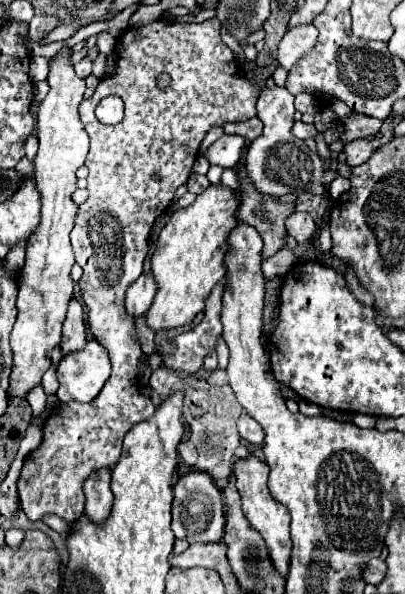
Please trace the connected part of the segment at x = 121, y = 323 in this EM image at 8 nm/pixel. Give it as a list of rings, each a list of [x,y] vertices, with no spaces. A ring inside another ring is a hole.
[[[216,18],[204,20],[204,22],[200,22],[200,24],[196,24],[196,22],[166,22],[166,20],[158,20],[158,22],[152,22],[152,24],[142,26],[142,28],[138,28],[138,30],[136,30],[136,28],[128,28],[128,30],[120,36],[120,40],[118,40],[118,44],[116,44],[116,54],[118,54],[118,72],[116,72],[112,78],[102,78],[100,84],[98,84],[98,88],[96,88],[96,92],[94,92],[94,96],[92,96],[90,100],[82,100],[82,104],[80,104],[80,118],[82,118],[82,124],[84,124],[84,128],[86,128],[86,132],[88,132],[88,136],[90,136],[90,152],[88,152],[88,158],[86,158],[86,166],[88,166],[88,170],[90,170],[90,174],[88,174],[88,200],[86,200],[84,204],[80,204],[80,214],[78,214],[78,218],[76,218],[76,226],[74,226],[74,230],[70,232],[72,248],[74,248],[74,254],[76,254],[76,264],[80,264],[82,270],[84,270],[84,274],[82,274],[82,278],[80,278],[80,288],[82,288],[84,304],[86,304],[86,310],[88,310],[88,312],[86,312],[88,328],[90,328],[92,336],[94,336],[96,340],[100,340],[100,344],[106,346],[106,350],[108,350],[108,354],[110,354],[110,362],[112,362],[112,376],[108,378],[108,384],[104,384],[102,392],[100,392],[92,402],[86,402],[86,404],[82,404],[82,402],[58,404],[58,406],[54,408],[54,412],[50,414],[50,418],[46,420],[46,424],[44,424],[44,438],[42,438],[42,444],[40,444],[34,452],[30,452],[30,454],[24,458],[24,466],[22,466],[22,472],[20,472],[20,478],[18,478],[18,494],[20,494],[20,506],[22,506],[22,510],[26,512],[26,516],[28,516],[30,520],[42,520],[42,516],[46,516],[48,512],[54,512],[54,514],[58,514],[60,518],[64,518],[64,520],[70,522],[70,524],[76,522],[76,520],[84,514],[84,502],[86,502],[86,496],[84,496],[84,482],[86,482],[90,476],[94,476],[96,472],[100,472],[102,468],[112,470],[112,468],[118,464],[118,460],[120,460],[120,454],[122,454],[122,440],[124,440],[126,432],[128,432],[134,424],[138,424],[138,422],[142,422],[142,420],[148,420],[148,418],[154,414],[156,408],[154,408],[152,400],[150,400],[148,396],[142,396],[142,394],[138,392],[138,360],[140,360],[140,356],[142,356],[142,350],[140,350],[138,336],[136,336],[136,330],[134,330],[134,318],[128,316],[126,310],[124,310],[124,292],[126,292],[126,288],[142,274],[144,258],[146,258],[146,254],[148,254],[148,238],[150,238],[152,224],[154,224],[154,220],[166,210],[166,206],[170,204],[174,192],[176,192],[182,184],[186,184],[186,180],[188,180],[188,176],[190,176],[190,170],[192,170],[192,164],[194,164],[196,154],[198,154],[198,146],[200,146],[202,138],[206,136],[206,132],[208,132],[210,128],[222,126],[222,124],[226,124],[226,122],[240,122],[240,120],[248,120],[248,118],[256,116],[256,100],[258,100],[258,94],[260,94],[260,92],[258,92],[248,80],[244,80],[244,78],[238,76],[238,64],[234,62],[232,50],[230,50],[230,48],[222,42],[222,38],[220,38],[220,22],[218,22]],[[160,74],[168,74],[168,76],[170,76],[170,84],[168,84],[166,88],[160,88],[158,82],[156,82]],[[112,94],[120,96],[120,98],[124,100],[124,104],[126,104],[124,120],[122,120],[120,124],[116,124],[116,126],[102,124],[102,122],[96,118],[96,114],[94,114],[98,102],[100,102],[102,98],[106,98],[106,96],[112,96]]]

